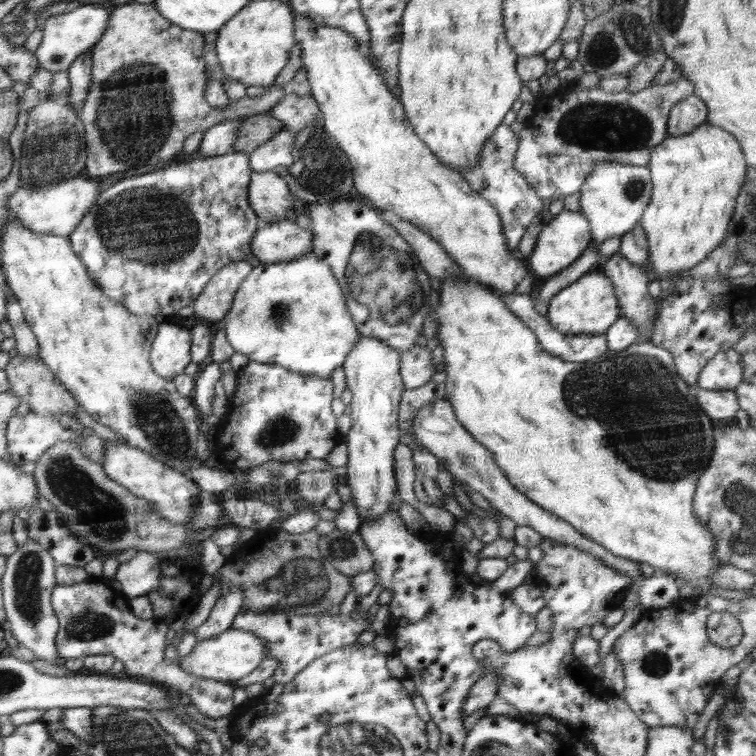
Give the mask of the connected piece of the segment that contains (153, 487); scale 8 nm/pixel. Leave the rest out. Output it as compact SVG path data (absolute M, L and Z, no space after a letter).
M110 441L106 442L106 454L102 460L102 467L110 479L119 482L135 496L148 499L150 502L158 502L160 512L166 514L170 510L166 516L168 518L172 516L174 524L185 526L192 520L192 514L196 512L200 502L201 489L187 474L171 469L138 447Z

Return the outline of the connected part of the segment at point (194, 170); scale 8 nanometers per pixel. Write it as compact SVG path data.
M232 150L230 153L211 157L196 157L195 159L175 163L170 166L162 166L160 169L144 174L123 178L120 182L103 190L96 198L95 206L88 212L85 218L77 225L77 228L69 235L71 250L80 256L87 267L88 275L100 286L101 291L112 301L124 305L128 311L137 315L166 316L170 320L176 316L178 310L191 305L200 293L207 287L208 282L224 267L232 262L246 261L251 254L251 243L259 230L258 218L250 207L248 200L248 184L252 180L252 167L248 163L249 154Z

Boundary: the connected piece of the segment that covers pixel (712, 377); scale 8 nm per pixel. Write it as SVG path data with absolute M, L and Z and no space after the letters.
M733 349L724 350L712 357L700 370L696 386L708 390L733 390L742 382L742 357Z

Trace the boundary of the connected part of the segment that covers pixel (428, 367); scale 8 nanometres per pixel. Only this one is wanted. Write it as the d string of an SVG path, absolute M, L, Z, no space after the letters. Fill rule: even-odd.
M415 345L400 355L400 376L407 389L424 386L439 378L436 373L437 365L432 361L432 353L427 347Z

